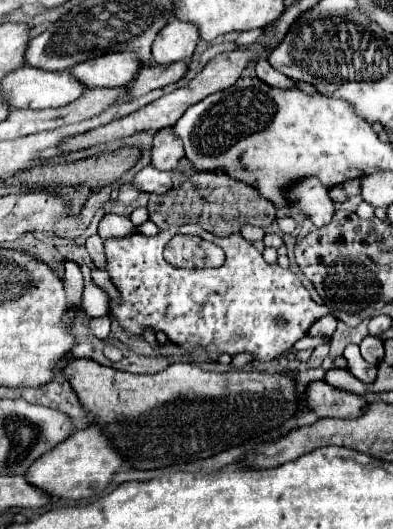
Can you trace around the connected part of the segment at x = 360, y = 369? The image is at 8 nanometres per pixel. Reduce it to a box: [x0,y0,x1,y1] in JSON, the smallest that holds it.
[343,343,377,383]

